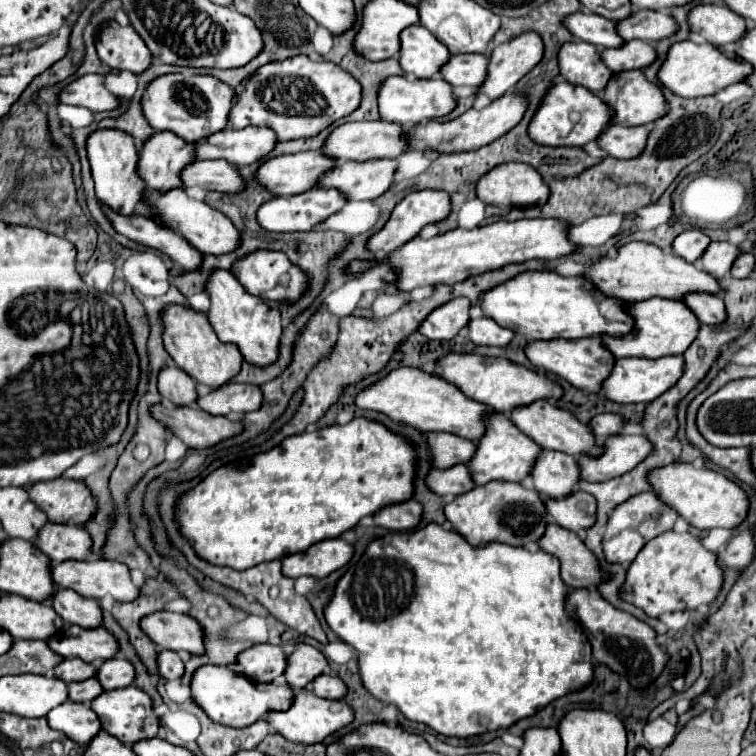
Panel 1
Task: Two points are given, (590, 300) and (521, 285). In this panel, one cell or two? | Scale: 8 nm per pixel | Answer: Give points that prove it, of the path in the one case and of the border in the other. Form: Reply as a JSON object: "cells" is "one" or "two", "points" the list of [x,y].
{"cells":"one","points":[[527,297]]}

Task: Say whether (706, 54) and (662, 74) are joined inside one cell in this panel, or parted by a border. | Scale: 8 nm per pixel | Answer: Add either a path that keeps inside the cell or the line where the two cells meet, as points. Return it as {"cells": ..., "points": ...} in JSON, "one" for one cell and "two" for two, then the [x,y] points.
{"cells":"one","points":[[685,72]]}

